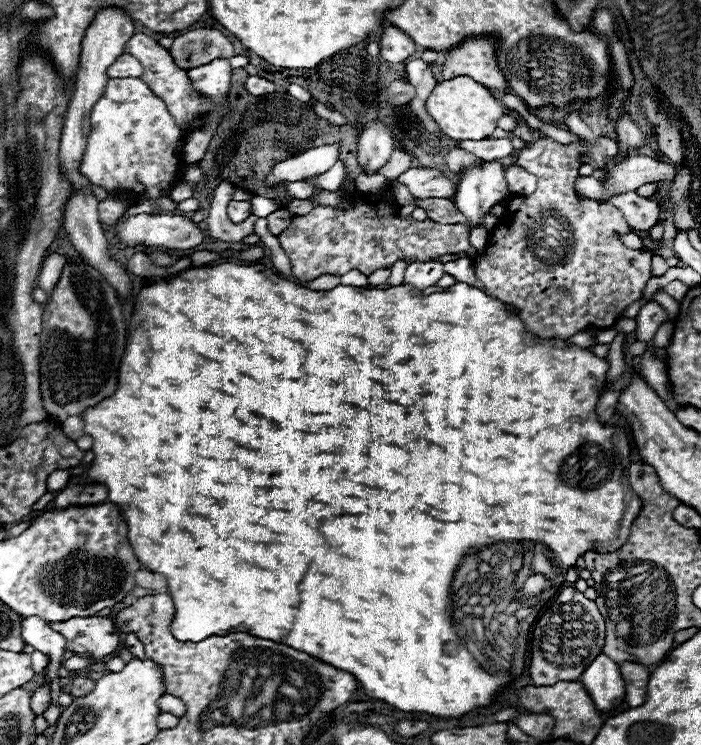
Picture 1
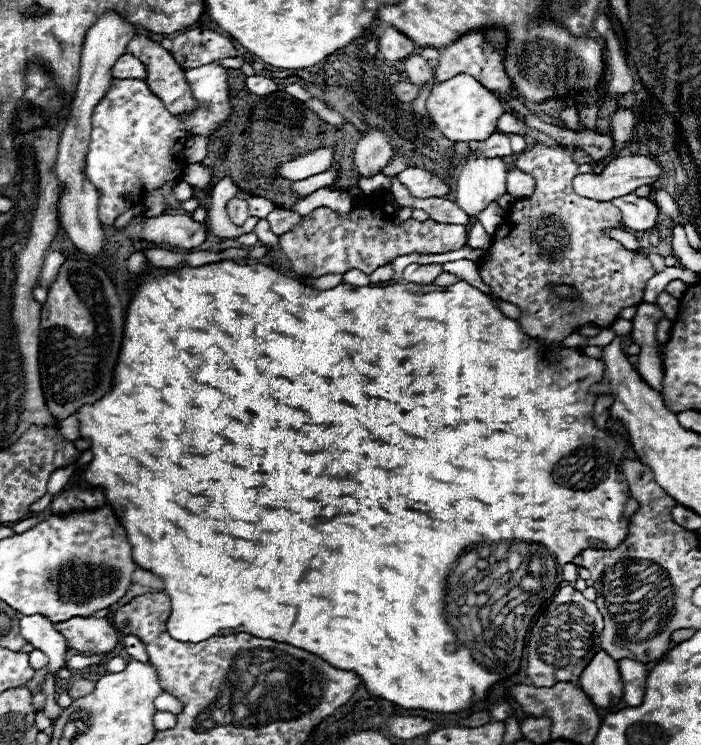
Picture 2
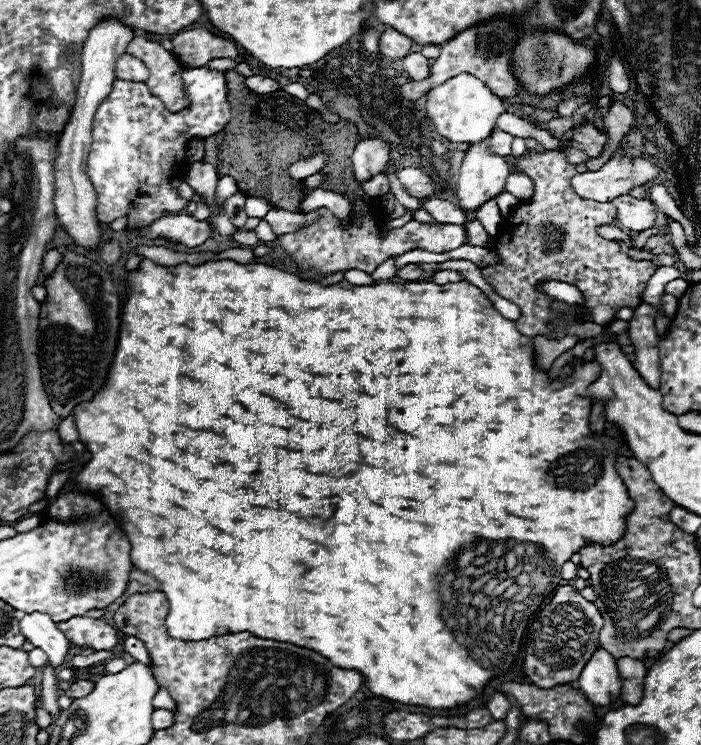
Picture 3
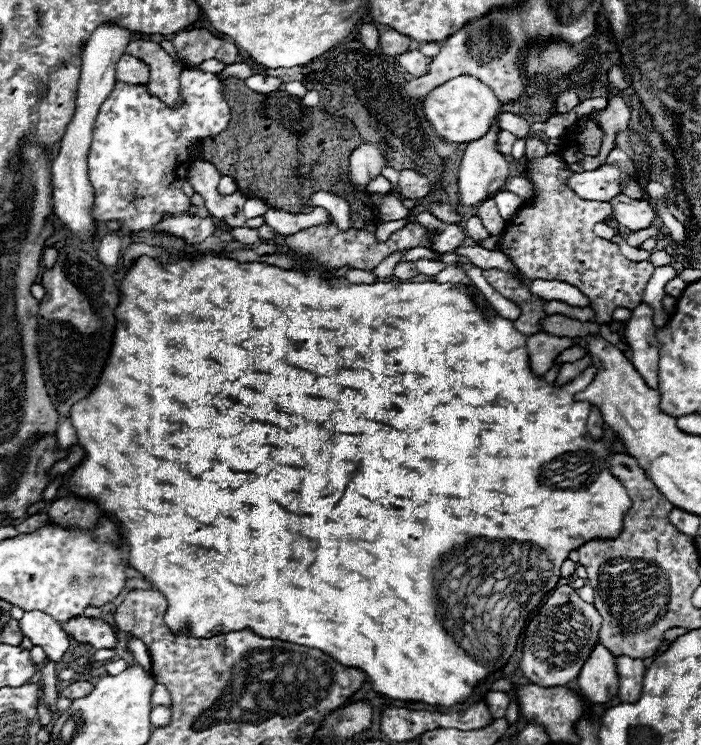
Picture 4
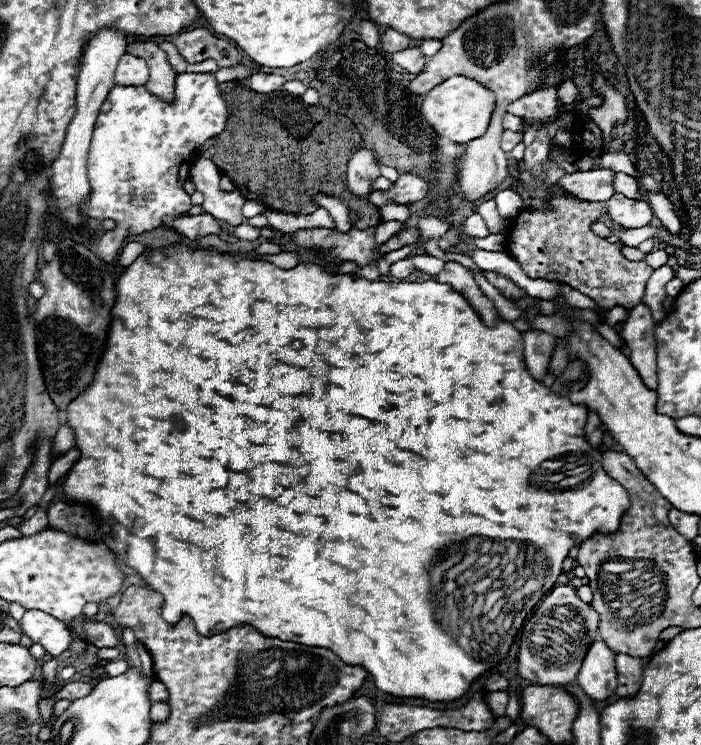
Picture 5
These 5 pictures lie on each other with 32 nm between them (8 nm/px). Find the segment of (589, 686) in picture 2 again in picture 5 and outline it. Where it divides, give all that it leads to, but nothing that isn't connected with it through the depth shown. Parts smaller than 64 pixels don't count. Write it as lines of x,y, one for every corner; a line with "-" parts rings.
596,636
590,644
582,666
576,676
578,686
592,698
592,700
606,700
616,690
616,666
614,666
614,652
606,646
606,642

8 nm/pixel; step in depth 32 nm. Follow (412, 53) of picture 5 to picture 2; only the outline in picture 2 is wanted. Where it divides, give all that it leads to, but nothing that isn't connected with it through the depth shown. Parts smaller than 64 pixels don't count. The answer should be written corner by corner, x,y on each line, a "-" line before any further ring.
412,54
412,56
404,58
402,64
404,64
404,70
406,70
410,82
416,82
416,84
432,82
432,66
420,54

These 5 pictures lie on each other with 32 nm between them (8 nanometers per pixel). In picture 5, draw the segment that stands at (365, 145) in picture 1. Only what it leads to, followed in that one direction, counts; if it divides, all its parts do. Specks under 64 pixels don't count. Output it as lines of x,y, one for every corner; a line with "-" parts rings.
358,150
348,162
346,186
354,196
368,200
368,196
372,194
372,184
378,176
378,160
374,160
372,150

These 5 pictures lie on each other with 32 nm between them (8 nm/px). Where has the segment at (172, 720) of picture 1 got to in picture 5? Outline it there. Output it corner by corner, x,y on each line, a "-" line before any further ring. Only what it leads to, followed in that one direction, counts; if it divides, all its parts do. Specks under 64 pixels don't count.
154,702
150,706
150,718
152,718
152,722
164,720
164,718
168,718
168,714
170,714
170,704
168,702

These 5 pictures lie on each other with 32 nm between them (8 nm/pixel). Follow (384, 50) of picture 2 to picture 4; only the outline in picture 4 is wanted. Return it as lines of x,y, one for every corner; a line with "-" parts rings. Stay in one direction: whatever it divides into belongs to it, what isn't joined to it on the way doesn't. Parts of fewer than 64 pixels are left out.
388,28
382,36
380,36
380,48
384,54
390,54
390,56
396,56
396,54
402,54
410,48
410,38

